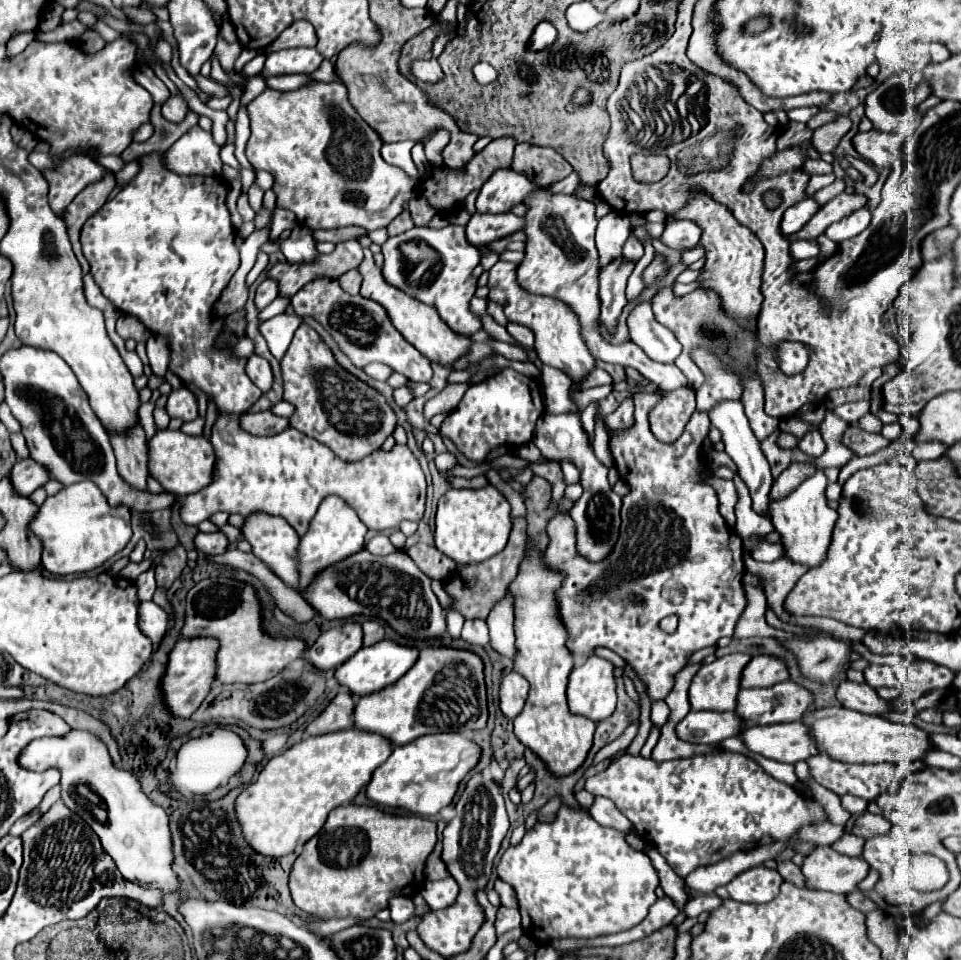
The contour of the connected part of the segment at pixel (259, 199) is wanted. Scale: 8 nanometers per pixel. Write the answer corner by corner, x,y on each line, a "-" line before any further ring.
253,180
253,184
251,184
251,188
249,188
247,196
249,196
249,204
251,204
251,208
257,212
257,210
259,210
259,206
263,204
263,190
255,184
255,180

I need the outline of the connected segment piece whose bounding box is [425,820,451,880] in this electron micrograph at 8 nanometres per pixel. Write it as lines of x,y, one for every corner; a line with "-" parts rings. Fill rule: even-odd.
441,820
441,822
437,822
437,846
435,846
435,850
431,852
431,856
427,858
427,864
425,864
425,874
427,874
427,878
429,878
429,880
443,880
443,878
451,876
451,874
449,874
449,870
447,870
447,866
445,866
445,864
443,864
443,860
441,860
441,832
443,832
444,828
445,822
443,822
443,820

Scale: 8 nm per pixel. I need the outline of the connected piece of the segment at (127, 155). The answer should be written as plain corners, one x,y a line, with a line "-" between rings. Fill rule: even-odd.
153,106
153,110
151,110
151,124
155,128
153,136
147,142
141,142
141,144
131,142
127,146
127,150
121,154
121,158
125,162
131,162
137,156
147,154
147,152
157,152
157,150
165,152
165,150
169,150
171,144
175,144
189,128
193,128
197,124
197,118
199,118
199,114
187,114
187,118
183,122
173,124
173,122
167,122
161,116
161,108
159,106

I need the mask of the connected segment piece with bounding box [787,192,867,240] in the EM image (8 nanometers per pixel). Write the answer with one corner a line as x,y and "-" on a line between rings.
841,192
839,196
835,196
833,200
829,200
825,206
819,208
819,212
807,222
807,226
793,234
793,236
787,236
789,240
813,240
817,236
821,236
825,232
827,226
839,222
841,218
849,216
851,212
863,208
867,202
867,198
863,194
847,194
847,192

